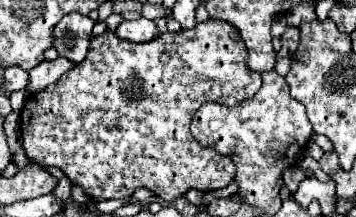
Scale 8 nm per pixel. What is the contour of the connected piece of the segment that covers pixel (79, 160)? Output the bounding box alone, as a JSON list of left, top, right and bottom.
[21,19,261,201]

